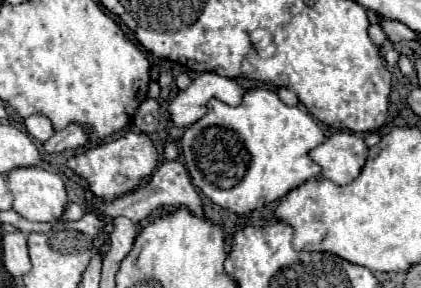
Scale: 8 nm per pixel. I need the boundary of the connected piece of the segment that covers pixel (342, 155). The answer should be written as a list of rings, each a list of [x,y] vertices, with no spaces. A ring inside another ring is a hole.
[[[337,132],[311,152],[323,176],[339,186],[353,182],[369,158],[367,142],[355,132]]]

